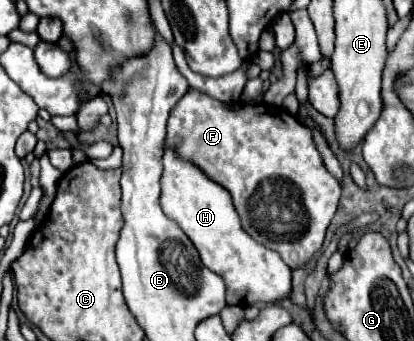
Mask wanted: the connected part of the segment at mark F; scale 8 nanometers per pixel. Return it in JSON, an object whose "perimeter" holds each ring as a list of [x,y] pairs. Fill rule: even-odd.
{"perimeter":[[[189,87],[189,91],[181,97],[169,115],[165,145],[175,147],[183,159],[195,163],[213,181],[227,187],[233,197],[235,211],[241,217],[243,229],[255,241],[277,251],[289,267],[305,265],[321,249],[325,231],[339,205],[341,183],[327,171],[323,157],[315,147],[311,129],[301,125],[283,107],[275,107],[263,101],[223,103],[199,89]]]}

